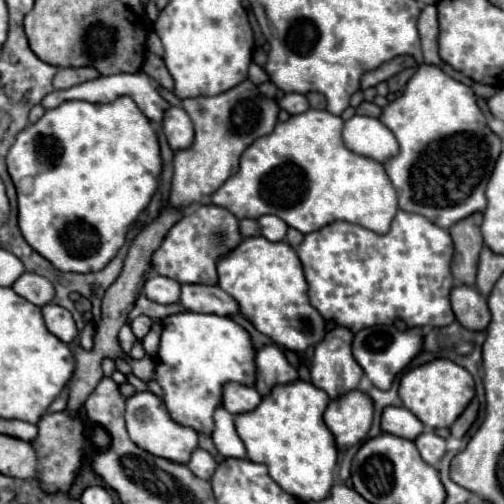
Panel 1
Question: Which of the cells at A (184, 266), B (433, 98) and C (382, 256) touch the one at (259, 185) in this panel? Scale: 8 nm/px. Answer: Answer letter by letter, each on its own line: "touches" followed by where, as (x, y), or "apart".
A: touches (225, 209)
B: touches (392, 186)
C: touches (357, 224)

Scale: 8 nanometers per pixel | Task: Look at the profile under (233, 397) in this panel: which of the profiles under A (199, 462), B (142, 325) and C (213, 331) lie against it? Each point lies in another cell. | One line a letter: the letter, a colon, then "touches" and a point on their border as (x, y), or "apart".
A: apart
B: apart
C: touches (233, 382)

